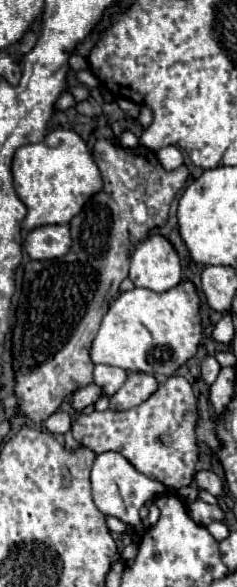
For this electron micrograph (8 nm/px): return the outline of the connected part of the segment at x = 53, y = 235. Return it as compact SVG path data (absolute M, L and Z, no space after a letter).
M43 225L33 229L25 239L25 249L31 259L63 257L71 249L69 225Z

